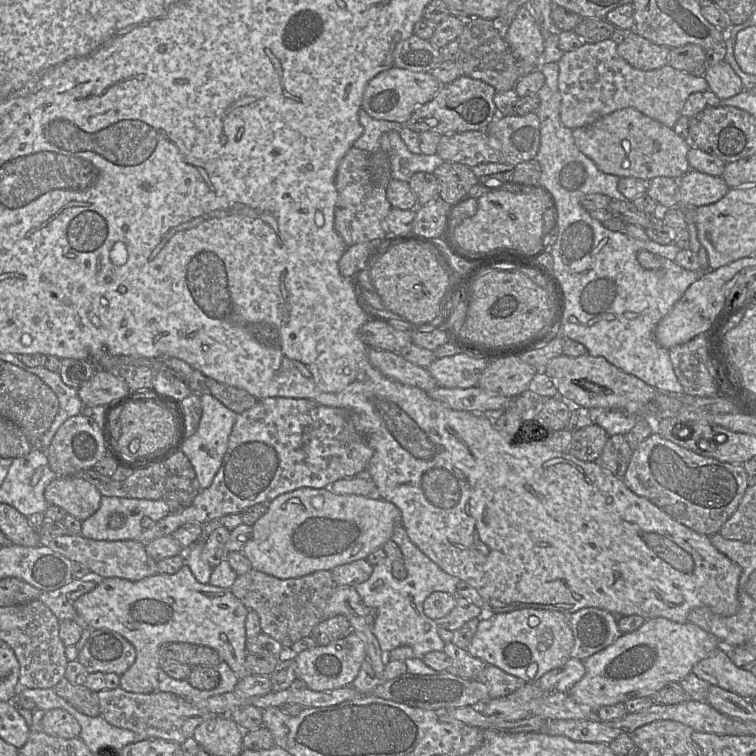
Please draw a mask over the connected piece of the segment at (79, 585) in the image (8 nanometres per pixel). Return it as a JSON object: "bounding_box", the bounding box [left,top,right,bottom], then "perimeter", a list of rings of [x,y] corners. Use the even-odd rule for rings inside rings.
{"bounding_box":[38,577,98,621],"perimeter":[[[95,577],[72,579],[62,587],[52,591],[42,591],[38,600],[44,603],[60,621],[78,621],[75,601],[92,591],[98,583]]]}

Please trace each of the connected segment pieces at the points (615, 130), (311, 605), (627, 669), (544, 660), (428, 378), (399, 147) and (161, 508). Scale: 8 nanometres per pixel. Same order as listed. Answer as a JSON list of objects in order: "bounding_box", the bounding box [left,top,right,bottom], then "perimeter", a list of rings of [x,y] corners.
[{"bounding_box":[572,107,690,180],"perimeter":[[[626,107],[616,110],[586,127],[572,129],[578,149],[607,174],[651,180],[658,176],[680,179],[690,170],[687,154],[690,142],[672,128]]]},{"bounding_box":[230,569,335,649],"perimeter":[[[251,569],[238,576],[230,590],[248,610],[253,610],[258,614],[262,633],[277,640],[284,648],[290,649],[301,638],[309,637],[312,629],[323,620],[324,610],[334,587],[335,583],[329,570],[317,571],[299,578],[279,579]]]},{"bounding_box":[568,617,722,712],"perimeter":[[[663,617],[646,619],[637,630],[621,634],[610,646],[584,660],[585,675],[568,692],[572,699],[595,712],[602,706],[615,705],[639,697],[653,697],[666,684],[681,681],[693,666],[722,647],[720,641],[690,622],[677,623]]]},{"bounding_box":[466,609,574,683],"perimeter":[[[518,609],[497,612],[491,618],[481,620],[466,650],[487,665],[500,668],[525,683],[535,683],[545,673],[564,665],[571,658],[573,646],[574,637],[567,614],[557,610]]]},{"bounding_box":[369,348,438,391],"perimeter":[[[369,348],[369,361],[382,374],[404,385],[415,386],[424,391],[438,387],[427,368],[409,362],[398,352]]]},{"bounding_box":[380,131,445,182],"perimeter":[[[396,131],[382,135],[380,151],[389,158],[392,178],[407,182],[416,172],[434,173],[445,162],[437,153],[424,155],[410,152]]]},{"bounding_box":[81,496,169,541],"perimeter":[[[102,496],[98,510],[89,518],[81,521],[81,536],[101,541],[137,540],[144,530],[141,526],[143,517],[148,517],[156,523],[169,514],[169,507],[163,499],[149,500]]]}]

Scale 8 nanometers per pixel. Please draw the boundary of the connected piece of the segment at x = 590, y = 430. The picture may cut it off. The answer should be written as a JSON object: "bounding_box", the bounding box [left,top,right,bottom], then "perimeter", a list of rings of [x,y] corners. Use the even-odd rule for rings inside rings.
{"bounding_box":[568,423,608,462],"perimeter":[[[592,423],[572,432],[568,453],[579,460],[595,462],[600,457],[608,437],[601,426]]]}

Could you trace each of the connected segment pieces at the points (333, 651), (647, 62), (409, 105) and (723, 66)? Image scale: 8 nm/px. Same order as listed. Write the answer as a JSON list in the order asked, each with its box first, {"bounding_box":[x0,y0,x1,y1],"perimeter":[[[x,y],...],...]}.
[{"bounding_box":[293,631,366,692],"perimeter":[[[353,631],[327,646],[318,645],[293,655],[296,677],[302,680],[308,689],[321,692],[350,686],[366,659],[366,650],[362,639]]]},{"bounding_box":[617,31,670,71],"perimeter":[[[630,31],[629,35],[617,44],[617,53],[632,67],[648,71],[667,65],[670,48],[655,44]]]},{"bounding_box":[362,67,442,123],"perimeter":[[[392,67],[380,72],[367,83],[362,109],[374,119],[406,123],[418,107],[435,97],[441,86],[442,84],[430,72]]]},{"bounding_box":[703,60,743,100],"perimeter":[[[724,60],[709,66],[703,77],[707,81],[708,89],[720,100],[733,97],[743,91],[740,77]]]}]

